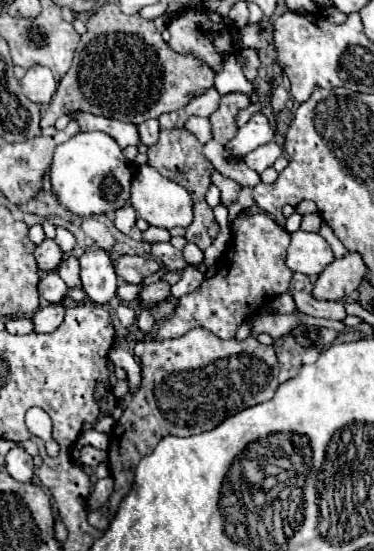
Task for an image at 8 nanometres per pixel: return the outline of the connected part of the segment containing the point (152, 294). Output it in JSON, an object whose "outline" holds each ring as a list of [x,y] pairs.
{"outline":[[[159,280],[155,284],[149,284],[143,292],[141,292],[141,302],[143,304],[157,304],[161,300],[165,300],[169,296],[169,284],[165,280]]]}

